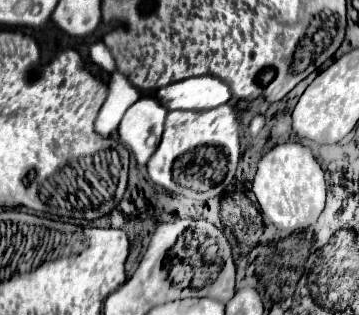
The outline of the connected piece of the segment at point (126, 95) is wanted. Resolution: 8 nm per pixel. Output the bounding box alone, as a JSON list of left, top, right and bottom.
[95,73,141,137]

